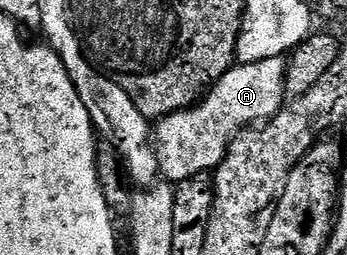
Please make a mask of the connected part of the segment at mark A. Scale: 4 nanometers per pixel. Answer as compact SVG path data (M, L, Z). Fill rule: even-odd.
M283 57L265 59L252 65L239 63L216 81L194 107L162 118L158 123L163 126L162 139L167 156L166 163L161 166L162 172L173 170L170 180L178 183L218 169L228 154L228 150L223 149L223 132L231 133L254 121L267 123L280 116L285 109L283 96L289 93L288 80L289 65Z

